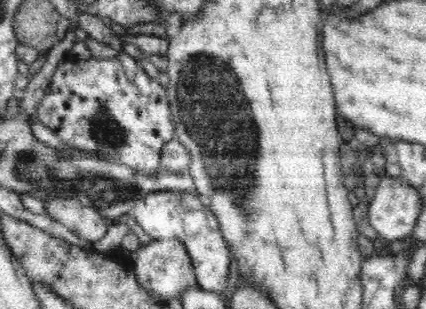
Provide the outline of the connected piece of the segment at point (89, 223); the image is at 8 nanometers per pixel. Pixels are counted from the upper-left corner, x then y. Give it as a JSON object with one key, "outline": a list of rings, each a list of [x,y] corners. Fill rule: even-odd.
{"outline":[[[72,197],[47,199],[45,208],[53,220],[63,222],[71,233],[99,246],[112,222]]]}

